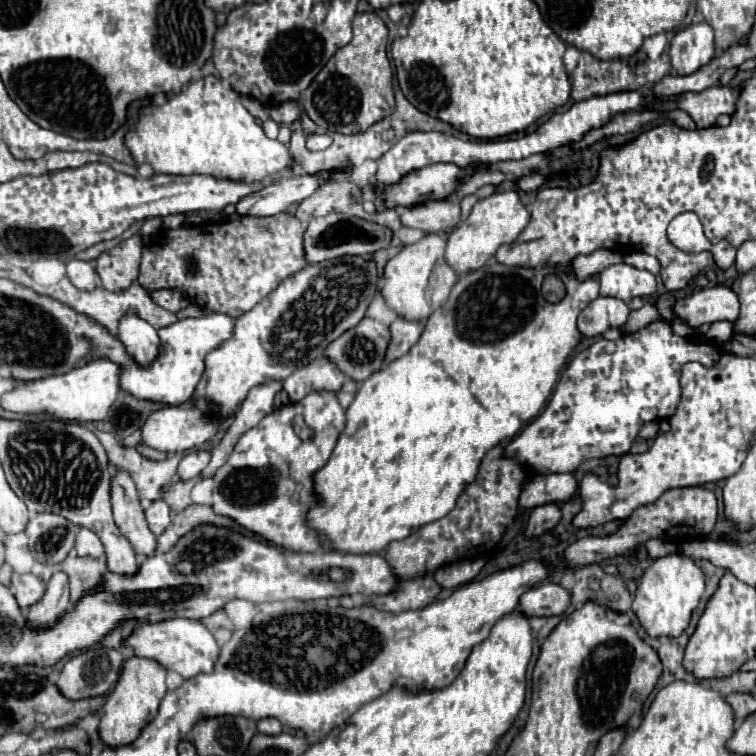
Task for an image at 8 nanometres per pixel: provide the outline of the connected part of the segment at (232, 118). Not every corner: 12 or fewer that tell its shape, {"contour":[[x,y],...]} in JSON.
{"contour":[[205,76],[125,134],[159,174],[259,182],[293,156]]}

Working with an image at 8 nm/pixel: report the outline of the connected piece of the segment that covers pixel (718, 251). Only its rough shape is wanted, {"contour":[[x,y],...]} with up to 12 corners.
{"contour":[[727,240],[711,246],[715,264],[725,270],[735,262],[737,248]]}

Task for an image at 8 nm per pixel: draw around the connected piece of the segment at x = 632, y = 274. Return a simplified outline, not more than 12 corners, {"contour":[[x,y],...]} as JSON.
{"contour":[[629,264],[599,274],[601,296],[625,304],[655,292],[655,276]]}

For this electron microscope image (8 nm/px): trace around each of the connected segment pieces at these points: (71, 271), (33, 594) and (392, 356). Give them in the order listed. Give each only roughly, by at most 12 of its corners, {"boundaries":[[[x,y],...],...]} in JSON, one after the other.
{"boundaries":[[[69,260],[67,276],[75,288],[97,288],[91,262]],[[13,572],[11,584],[21,610],[35,604],[45,584],[33,574]],[[423,322],[391,324],[387,362],[401,358],[423,332]]]}

